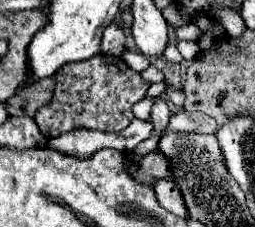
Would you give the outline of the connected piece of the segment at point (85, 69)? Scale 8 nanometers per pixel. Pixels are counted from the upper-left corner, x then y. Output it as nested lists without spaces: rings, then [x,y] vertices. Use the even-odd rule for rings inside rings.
[[[97,55],[85,61],[73,61],[55,73],[55,91],[47,107],[35,113],[35,121],[45,137],[57,137],[73,129],[123,131],[134,119],[131,107],[141,101],[151,87],[137,71],[129,69],[121,57]]]

